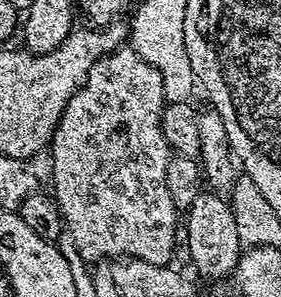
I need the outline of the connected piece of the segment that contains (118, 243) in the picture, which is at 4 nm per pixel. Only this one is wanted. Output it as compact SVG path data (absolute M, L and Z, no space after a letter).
M120 46L110 55L103 56L91 67L90 71L87 72L87 81L79 87L77 94L73 94L73 98L75 104L67 103L71 112L63 111L63 116L59 119L59 125L55 127L55 134L52 136L49 145L52 156L52 178L49 184L51 188L55 187L53 199L59 208L59 213L63 215L66 235L68 237L71 235L71 240L75 243L75 248L83 260L114 262L120 258L126 258L128 260L144 260L149 264L170 265L172 263L171 255L175 252L175 215L177 215L177 209L166 186L166 174L169 171L169 165L167 165L169 149L165 142L165 134L161 130L165 101L159 73L149 67L129 46Z

